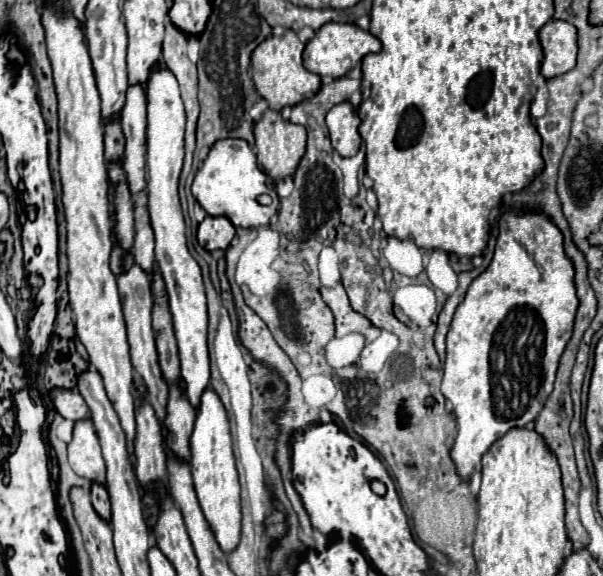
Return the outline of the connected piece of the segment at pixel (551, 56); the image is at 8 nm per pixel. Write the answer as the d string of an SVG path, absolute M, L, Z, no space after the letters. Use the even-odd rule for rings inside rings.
M550 20L540 30L540 44L544 48L544 60L540 72L546 80L560 76L576 66L576 28L564 20Z

